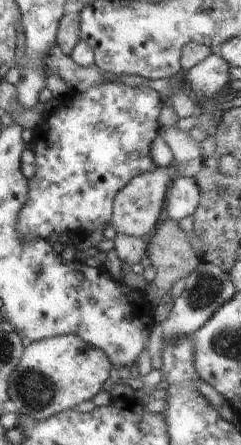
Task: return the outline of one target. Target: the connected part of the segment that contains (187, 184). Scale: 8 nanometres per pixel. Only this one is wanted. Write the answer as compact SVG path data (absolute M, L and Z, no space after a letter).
M174 176L167 192L167 214L179 222L191 216L200 201L200 190L194 177Z

